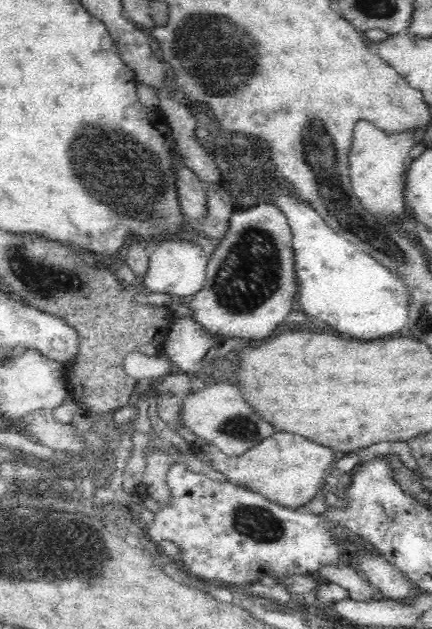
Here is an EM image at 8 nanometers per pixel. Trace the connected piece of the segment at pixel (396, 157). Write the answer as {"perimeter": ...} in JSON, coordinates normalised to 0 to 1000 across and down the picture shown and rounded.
{"perimeter":[[[845,189],[819,199],[815,237],[806,246],[810,291],[843,332],[889,358],[912,356],[933,339],[947,337],[935,316],[935,278],[947,258],[944,246],[961,227],[958,208],[898,215]]]}

